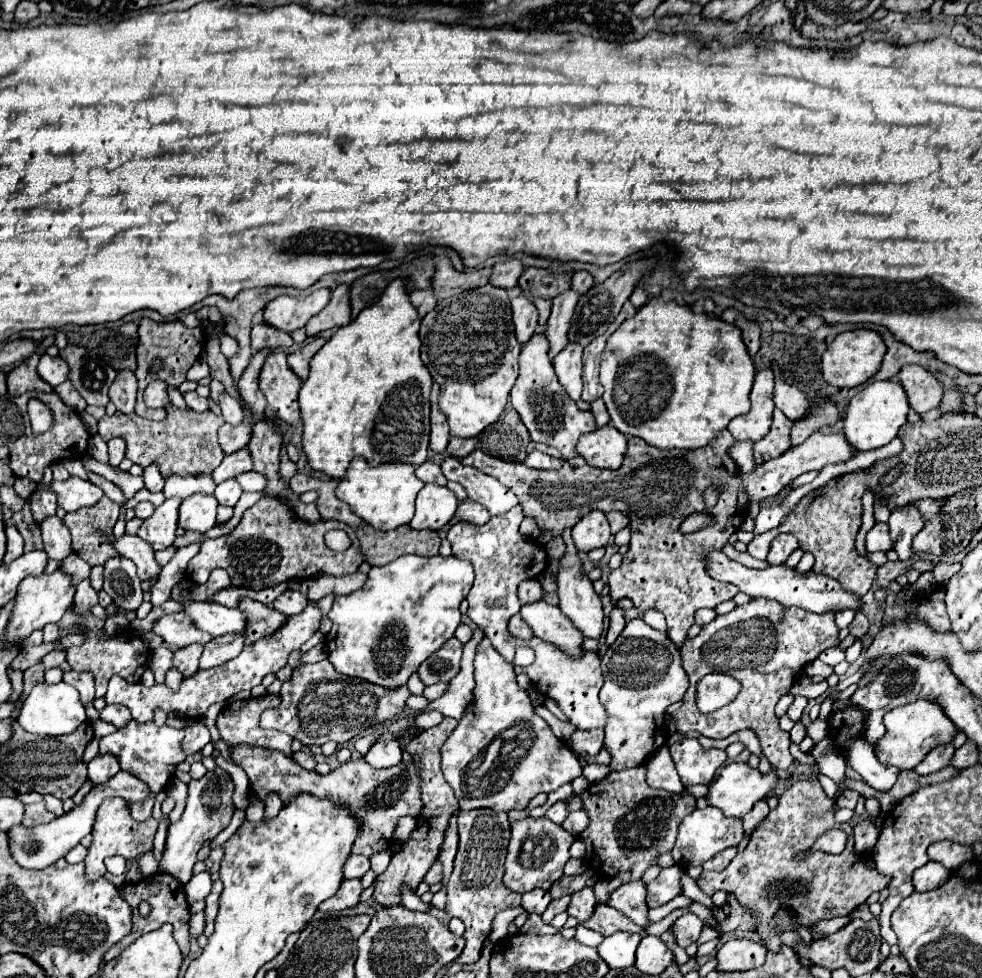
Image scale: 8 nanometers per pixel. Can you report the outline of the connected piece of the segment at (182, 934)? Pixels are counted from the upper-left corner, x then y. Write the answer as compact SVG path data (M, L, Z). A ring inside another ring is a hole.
M154 874L154 876L148 876L142 880L142 898L144 902L150 904L152 912L148 916L140 916L140 918L132 918L132 932L128 934L130 938L138 938L150 930L156 930L160 928L162 924L172 924L174 926L174 936L176 936L176 942L182 950L182 956L186 958L188 952L190 952L190 940L188 940L188 920L190 920L190 908L188 908L188 902L186 902L186 896L184 896L184 890L182 890L182 884L178 884L178 880L170 878L166 880L162 874Z

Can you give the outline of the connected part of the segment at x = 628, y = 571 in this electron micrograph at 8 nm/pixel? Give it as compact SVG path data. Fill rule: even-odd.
M722 430L704 448L674 458L668 456L666 450L658 450L648 446L644 440L630 438L628 452L618 470L590 468L580 456L576 456L566 460L560 470L542 472L530 470L520 462L492 458L482 450L474 450L462 458L462 464L478 468L514 490L514 494L522 498L524 514L534 516L540 530L552 530L554 536L562 536L564 528L572 528L592 510L628 512L632 540L620 568L612 571L608 578L612 603L615 605L620 598L630 598L640 612L646 612L648 608L660 610L668 622L670 640L680 646L686 640L690 624L694 624L696 610L716 608L720 602L732 600L738 594L738 588L732 584L712 580L704 566L704 554L710 550L722 550L728 538L742 526L750 504L748 496L742 494L740 488L740 470L728 456L728 448L732 444L734 438L730 432ZM716 484L724 488L720 500L714 508L706 508L702 492L706 486ZM694 512L712 514L714 524L694 534L682 534L680 524Z

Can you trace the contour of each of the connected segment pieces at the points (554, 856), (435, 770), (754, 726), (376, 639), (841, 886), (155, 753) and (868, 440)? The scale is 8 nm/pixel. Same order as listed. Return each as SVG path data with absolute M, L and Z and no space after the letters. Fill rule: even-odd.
M526 818L512 824L512 838L508 846L508 856L504 862L504 884L514 892L528 892L534 888L550 890L550 886L562 876L564 864L570 860L570 846L574 838L558 824L540 818Z
M444 718L438 726L422 730L420 734L416 734L406 746L404 752L408 752L410 756L420 756L420 790L422 790L422 812L416 818L416 828L410 834L410 838L402 844L400 852L396 852L388 864L388 868L376 878L374 882L374 894L372 900L384 906L396 906L400 904L400 894L402 894L402 886L406 884L412 892L416 892L418 884L424 880L426 872L430 870L430 866L436 862L440 846L444 842L444 832L448 828L448 820L452 818L452 814L458 810L458 800L454 798L452 788L446 784L442 770L440 770L440 756L438 756L438 748L442 746L442 742L446 740L446 736L450 736L450 732L456 728L456 720L454 718Z
M756 598L750 604L734 608L730 614L718 616L710 624L702 626L702 632L696 638L686 640L680 648L682 666L690 678L690 688L682 698L684 706L672 714L677 732L698 732L702 736L720 740L748 728L760 738L762 752L768 762L774 768L788 768L794 762L788 750L790 734L780 730L774 706L784 694L788 694L788 690L798 680L798 672L808 662L816 660L818 654L826 648L838 644L838 628L834 624L832 612L818 616L802 608L788 608L784 614L782 604L776 600ZM710 672L730 674L742 684L742 688L730 704L718 708L716 712L702 714L696 706L696 682Z
M410 554L396 558L386 566L374 566L360 590L334 598L334 606L328 614L332 620L332 630L326 636L328 660L340 674L362 678L390 690L406 686L408 678L418 670L418 666L454 636L454 630L460 624L458 606L468 596L472 582L472 562L460 560L456 556L444 558L438 554L434 558L422 558Z
M816 778L810 780L798 780L794 782L782 796L774 810L770 810L768 816L754 828L748 846L730 862L730 866L722 872L702 872L702 876L696 880L696 884L712 896L716 890L726 890L736 896L740 906L748 908L754 922L756 922L756 934L762 938L764 946L770 952L780 952L782 948L782 928L774 922L774 914L778 910L788 912L794 916L794 922L798 926L804 926L812 932L812 926L820 920L830 920L838 916L848 916L854 908L866 902L866 898L872 892L880 892L890 884L890 878L880 874L876 868L868 868L870 856L862 856L854 848L852 838L852 826L850 824L838 824L834 820L836 814L836 802L826 796L824 788ZM830 828L842 828L848 832L848 844L846 850L838 856L824 854L824 852L812 852L814 840L824 834ZM798 852L810 852L810 860L796 862L794 856ZM746 866L746 874L740 870ZM774 884L796 884L796 892L792 896L772 896L770 888Z
M130 722L126 724L126 728L116 730L110 736L100 738L100 752L98 754L112 754L118 758L120 768L132 776L136 776L138 780L142 780L148 788L150 788L150 796L142 802L128 802L130 808L130 816L138 822L148 820L152 816L152 804L154 804L154 796L162 790L166 790L166 786L170 784L170 780L174 778L176 772L176 764L180 764L184 760L184 752L180 748L180 742L184 738L184 730L176 730L170 726L156 726L154 722Z
M892 380L870 382L850 400L848 408L844 410L844 416L842 416L844 436L856 452L882 448L892 438L896 438L900 426L906 422L908 410L910 410L910 406L906 400L906 392L902 390L902 386L898 382L892 382Z

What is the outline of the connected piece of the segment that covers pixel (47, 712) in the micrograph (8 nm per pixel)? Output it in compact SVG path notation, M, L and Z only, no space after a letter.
M64 682L58 684L36 684L32 688L32 692L26 696L24 706L22 706L22 714L18 716L18 724L32 732L32 734L42 734L42 736L62 736L62 734L70 734L78 728L78 724L86 722L86 712L82 702L78 700L78 692L74 692L74 688L70 688Z

